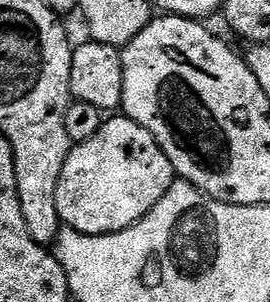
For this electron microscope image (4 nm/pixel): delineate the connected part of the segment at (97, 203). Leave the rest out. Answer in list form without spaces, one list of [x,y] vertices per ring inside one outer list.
[[[112,115],[102,121],[91,138],[76,143],[65,158],[65,166],[57,182],[57,214],[60,225],[90,236],[120,232],[145,218],[145,214],[149,214],[149,210],[153,210],[153,206],[161,202],[161,198],[176,179],[175,168],[153,138],[153,134],[149,134],[145,126],[137,126],[137,122],[127,116]]]

